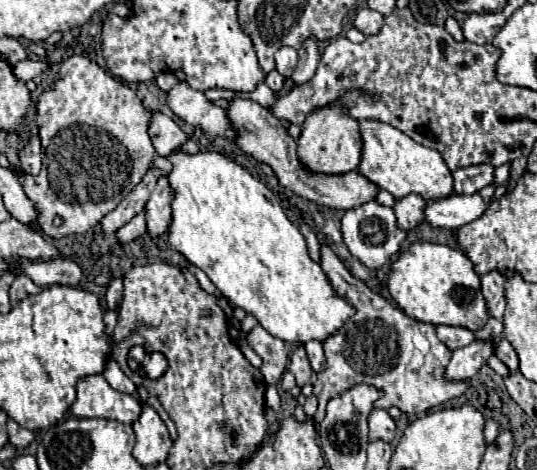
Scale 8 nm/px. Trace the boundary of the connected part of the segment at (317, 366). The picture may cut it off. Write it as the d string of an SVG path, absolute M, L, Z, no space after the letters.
M311 340L311 342L307 342L307 344L305 344L305 350L307 350L307 358L309 358L309 362L311 362L311 368L313 368L315 372L321 372L321 370L325 368L323 344L321 344L321 342Z

